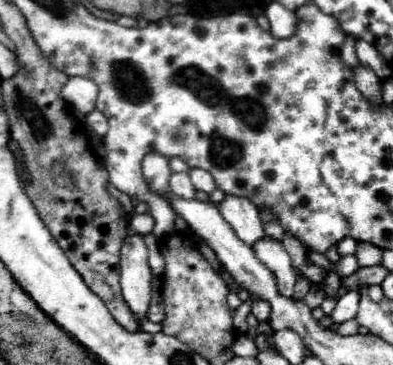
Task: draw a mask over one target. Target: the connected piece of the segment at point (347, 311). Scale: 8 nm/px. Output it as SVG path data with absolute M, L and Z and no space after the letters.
M350 291L346 295L342 295L334 307L334 313L330 315L332 323L344 323L348 319L354 319L356 311L358 311L358 301L360 301L360 293L358 291Z

